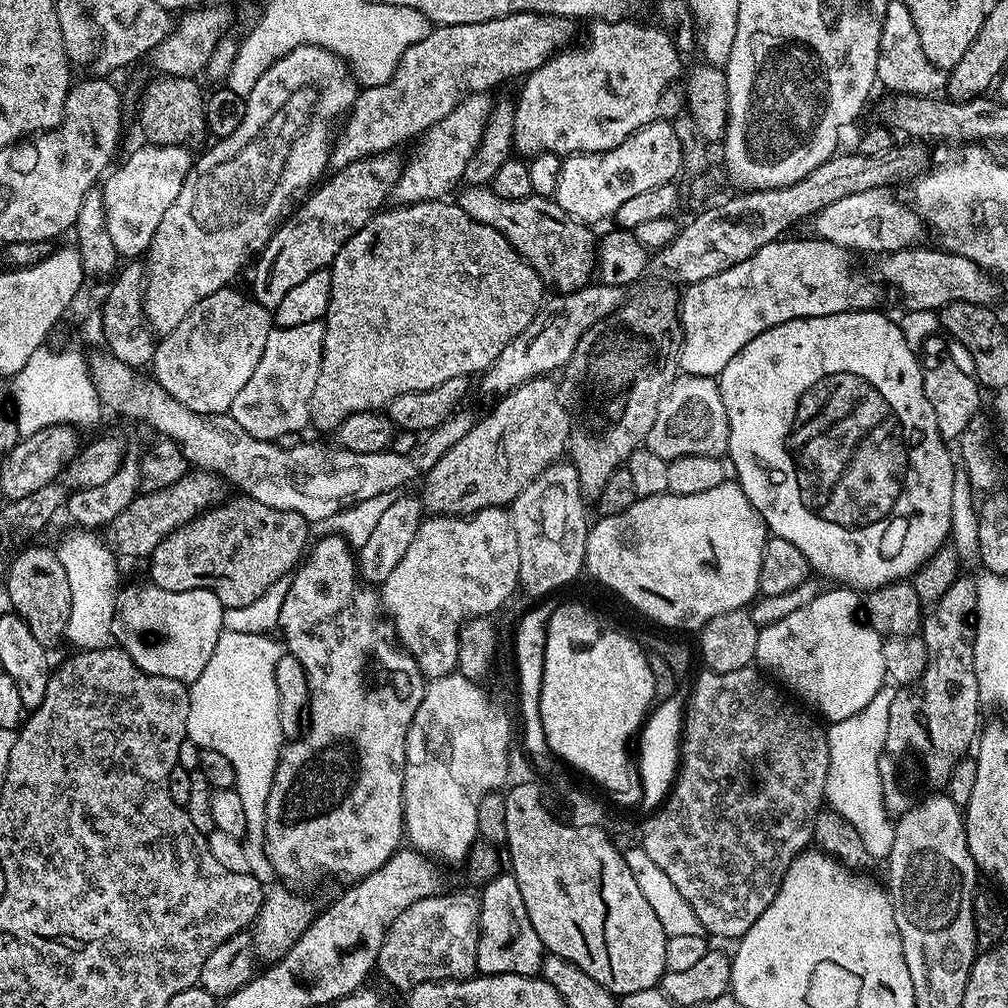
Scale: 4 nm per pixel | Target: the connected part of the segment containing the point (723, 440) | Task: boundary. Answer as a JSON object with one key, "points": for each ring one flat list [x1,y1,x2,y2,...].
{"points":[[698,373,677,375,658,402,658,414,646,446,667,461,678,456,723,457,728,451,728,415,726,406,722,406,719,383,711,376]]}

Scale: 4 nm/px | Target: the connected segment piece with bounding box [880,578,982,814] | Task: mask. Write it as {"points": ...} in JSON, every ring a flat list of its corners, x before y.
{"points":[[958,578,943,595,939,603,933,605,922,620,922,635,930,659,928,668,922,679,911,686,899,689,890,702,888,729,884,739,884,749,880,752,880,782,881,794,884,796,884,806,889,813,903,814,917,803,916,787,923,780,947,781,956,765,969,755,968,743,975,741,978,729,981,727,980,703,982,697,978,678,974,670,974,644,976,642,976,586,971,579]]}

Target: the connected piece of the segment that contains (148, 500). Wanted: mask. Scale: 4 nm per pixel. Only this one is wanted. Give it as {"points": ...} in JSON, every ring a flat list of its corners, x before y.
{"points":[[186,474,166,490,140,492,130,502,130,506,126,506,116,518,103,526,103,543,120,558,123,556,151,557,158,542,162,542,162,538,205,509,209,501,207,502,208,496,204,493,203,479,205,480,205,477,200,474]]}

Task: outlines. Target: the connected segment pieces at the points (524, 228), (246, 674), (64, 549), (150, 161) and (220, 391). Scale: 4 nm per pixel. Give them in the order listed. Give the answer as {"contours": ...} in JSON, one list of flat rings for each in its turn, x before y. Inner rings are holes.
{"contours":[[[488,186,468,188,465,193,464,197,459,197,460,208,466,210,470,218,501,232,510,242,510,246,514,246,518,255,522,256,524,261,538,273,549,289,556,288,552,290,563,294,585,288,587,284,593,283,592,271,595,273,598,268,598,236,592,233,595,231,589,225,566,214,566,210,562,210,562,206,558,206,555,199,531,195,524,200,502,200,495,196]],[[223,631,218,638,218,646,214,646,214,654,210,654,210,662,206,662,206,670,202,670,188,690,190,714,186,718,187,739,193,740,200,749,218,750,218,754,230,762,236,779,235,790,242,800,246,816,242,839,247,871,261,882,268,882,278,872,272,865,264,841,264,819,270,786,286,744,279,718,276,681,276,667,284,655,285,645,275,635]],[[76,536,58,548,66,578,70,578,70,598,72,613,64,636,76,650,99,648,107,645,112,636,112,619,116,616,116,583,120,576,116,573,117,557,103,543,86,536]],[[143,146,128,156,121,168,116,168,103,177,104,226,114,238,114,246,128,258,145,255,162,214,170,208,170,202,178,196,182,182,192,169,193,157,182,146]],[[236,286,223,288,202,298,202,302,198,302,198,306,194,306,190,314,186,314,186,318,182,318,182,322,178,322,178,326,174,326,174,330,161,339,164,341,155,345,150,365,151,375,163,386,166,394,182,402,182,406,198,414,219,416,227,413,234,398,238,397,238,392,254,374,266,347,267,336,273,329,274,316,269,309,263,308,251,295,244,293,243,296]]]}

